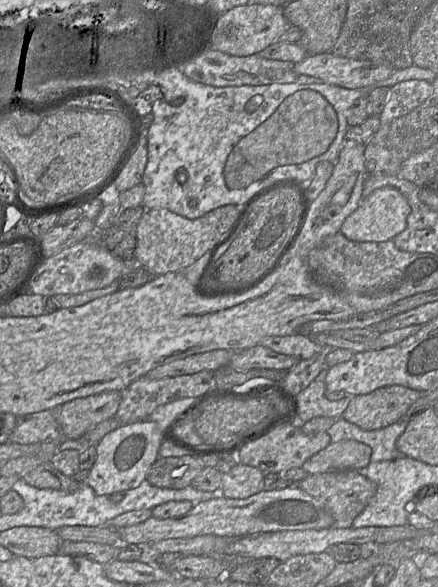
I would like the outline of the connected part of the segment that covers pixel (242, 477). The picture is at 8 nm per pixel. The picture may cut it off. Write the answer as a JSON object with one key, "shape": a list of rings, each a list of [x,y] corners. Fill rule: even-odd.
{"shape":[[[238,463],[222,474],[220,494],[233,499],[248,498],[264,490],[264,476],[261,469]]]}

